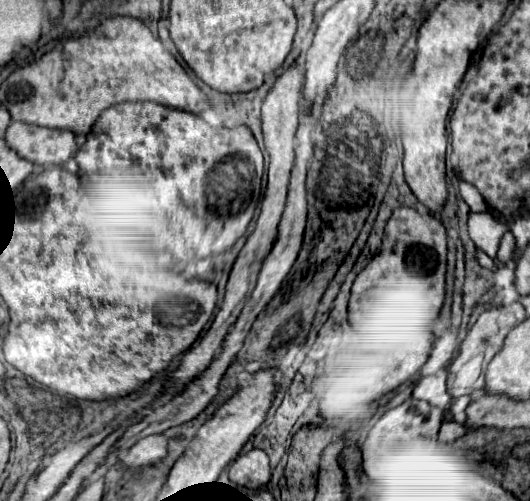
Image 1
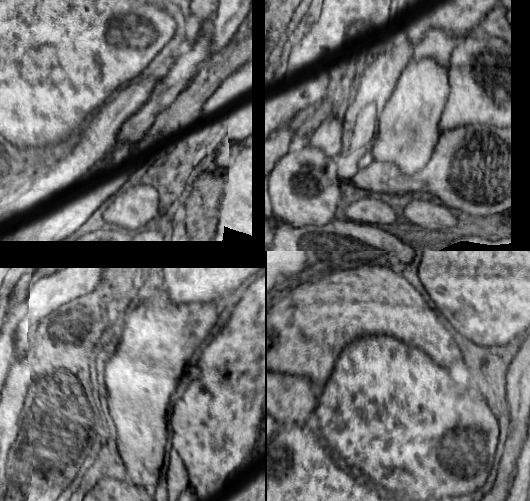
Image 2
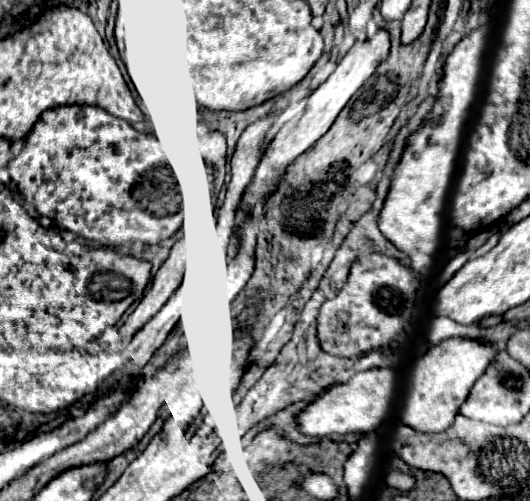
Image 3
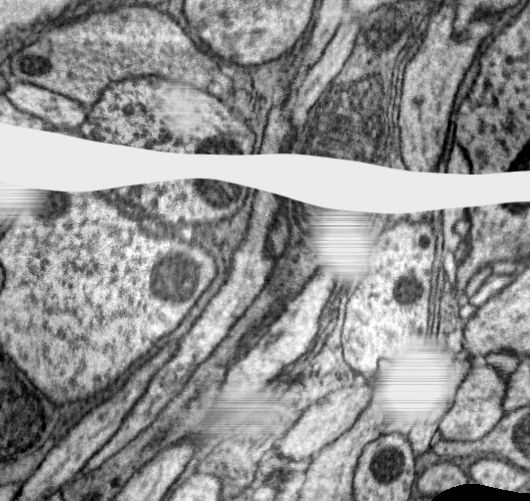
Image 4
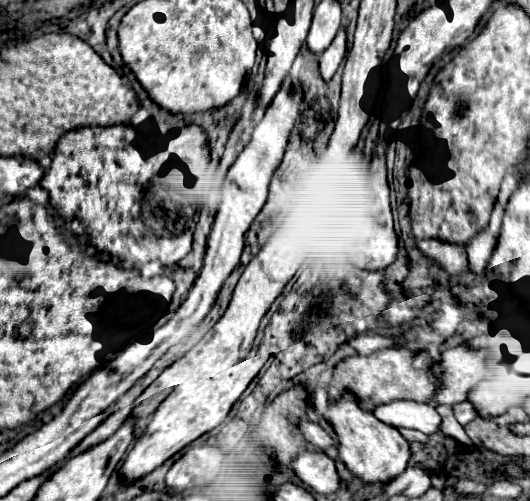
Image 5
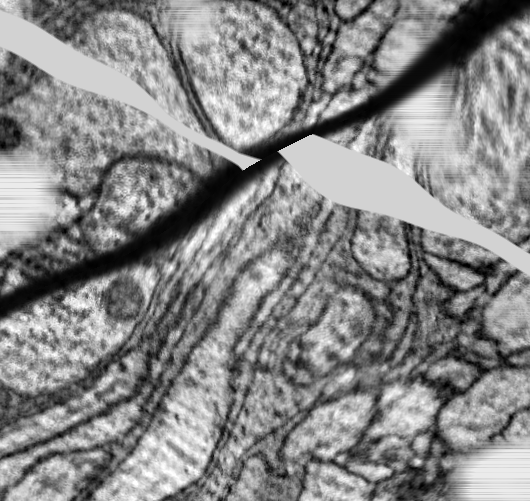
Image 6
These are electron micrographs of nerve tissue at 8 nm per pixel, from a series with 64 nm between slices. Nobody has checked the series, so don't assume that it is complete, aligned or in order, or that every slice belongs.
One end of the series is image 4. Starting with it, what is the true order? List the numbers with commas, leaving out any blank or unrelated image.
4, 2, 1, 3, 6, 5

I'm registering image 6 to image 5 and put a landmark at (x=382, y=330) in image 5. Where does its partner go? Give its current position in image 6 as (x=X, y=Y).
(x=364, y=363)

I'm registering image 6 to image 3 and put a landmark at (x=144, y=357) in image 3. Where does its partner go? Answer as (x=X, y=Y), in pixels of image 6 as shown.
(x=156, y=384)

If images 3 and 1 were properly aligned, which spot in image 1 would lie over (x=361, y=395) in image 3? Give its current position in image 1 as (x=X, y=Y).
(x=392, y=355)

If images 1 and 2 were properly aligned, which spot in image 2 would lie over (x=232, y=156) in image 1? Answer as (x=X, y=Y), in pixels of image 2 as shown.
(x=470, y=417)

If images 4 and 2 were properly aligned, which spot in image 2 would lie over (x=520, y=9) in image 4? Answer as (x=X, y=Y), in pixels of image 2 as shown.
(x=232, y=308)

